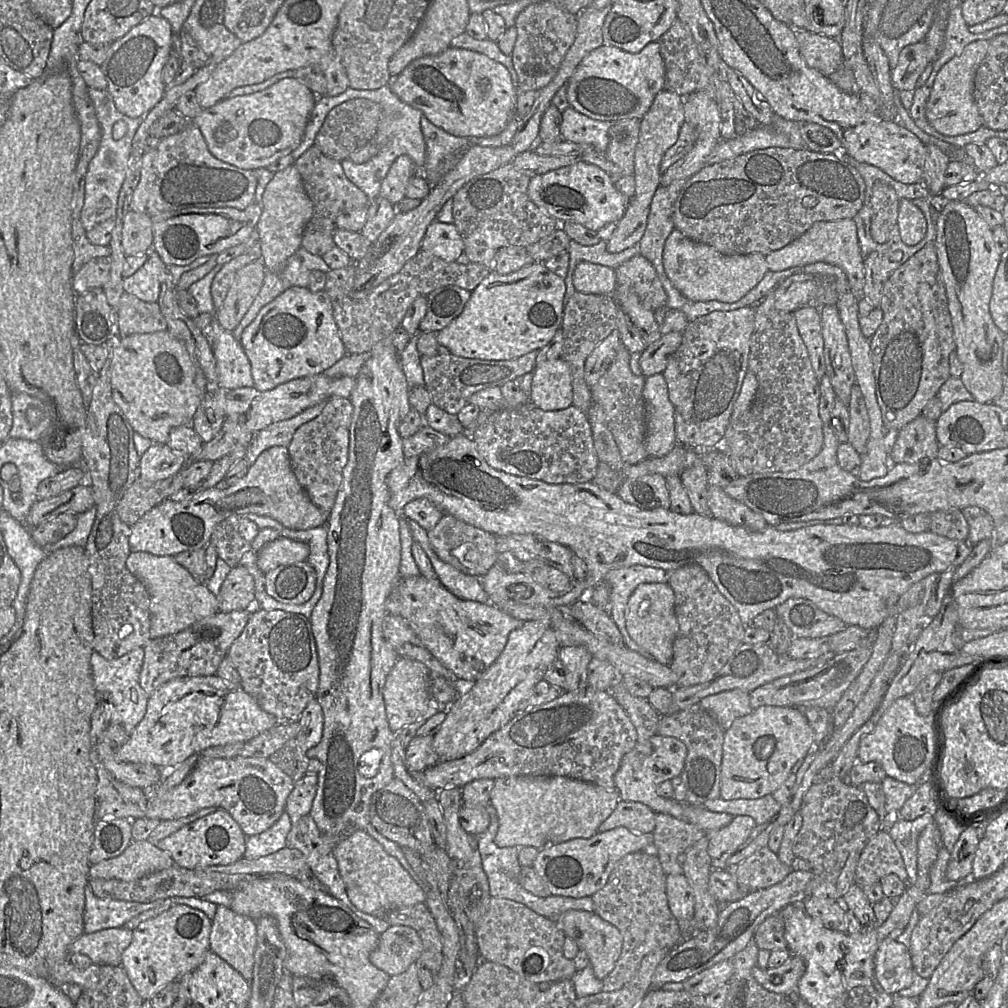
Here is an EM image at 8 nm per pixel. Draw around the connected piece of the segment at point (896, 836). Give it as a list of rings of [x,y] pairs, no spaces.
[[[924,814],[911,821],[898,818],[888,832],[903,858],[910,881],[914,881],[916,878],[918,835],[930,823],[938,827],[934,816],[930,814]]]

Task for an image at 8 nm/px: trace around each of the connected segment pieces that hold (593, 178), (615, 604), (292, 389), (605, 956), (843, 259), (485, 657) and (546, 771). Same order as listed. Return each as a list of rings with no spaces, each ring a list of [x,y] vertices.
[[[583,160],[532,177],[527,193],[539,208],[559,222],[577,223],[594,231],[608,223],[618,223],[630,203],[630,199],[616,189],[611,175]]]
[[[633,565],[609,571],[605,575],[604,582],[610,587],[610,602],[607,611],[622,633],[624,645],[648,659],[653,659],[652,655],[640,647],[627,632],[625,608],[637,586],[644,583],[667,583],[667,572],[659,568]]]
[[[319,373],[295,378],[269,391],[259,391],[254,387],[229,390],[224,397],[224,418],[256,434],[273,423],[290,419],[331,397],[349,398],[355,386],[356,378],[329,377]]]
[[[571,910],[552,920],[566,937],[586,952],[595,977],[606,978],[621,954],[621,932],[592,912]]]
[[[854,219],[819,221],[805,233],[779,250],[765,255],[768,270],[780,272],[793,267],[804,267],[815,262],[826,262],[840,267],[846,274],[849,290],[857,297],[863,297],[865,283],[864,256],[861,253],[857,227]]]
[[[423,575],[402,579],[388,596],[386,608],[389,615],[400,616],[409,623],[425,647],[457,680],[468,683],[474,683],[489,670],[501,655],[509,634],[523,624],[523,621],[511,617],[492,604],[459,599],[437,578],[427,578]]]
[[[588,686],[582,690],[563,691],[549,703],[520,711],[472,753],[460,759],[438,762],[422,771],[423,781],[429,788],[438,792],[450,787],[461,790],[466,784],[480,779],[560,776],[614,790],[614,775],[620,767],[620,762],[637,744],[635,727],[612,695]]]

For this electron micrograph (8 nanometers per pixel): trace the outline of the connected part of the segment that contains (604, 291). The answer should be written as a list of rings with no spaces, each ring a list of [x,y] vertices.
[[[580,262],[574,270],[573,284],[577,292],[612,296],[617,286],[614,268]]]

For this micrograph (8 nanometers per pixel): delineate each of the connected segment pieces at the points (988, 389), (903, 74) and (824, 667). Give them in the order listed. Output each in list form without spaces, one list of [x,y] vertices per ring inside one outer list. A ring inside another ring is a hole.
[[[949,201],[935,226],[933,243],[946,288],[955,352],[963,369],[960,378],[975,401],[993,403],[1002,394],[1007,380],[1003,365],[1006,333],[996,326],[989,310],[1001,253],[988,223],[965,201]]]
[[[922,41],[903,48],[897,65],[891,69],[891,82],[895,90],[913,91],[919,76],[934,63],[931,50]]]
[[[862,645],[854,648],[853,650],[845,651],[842,653],[833,654],[825,663],[818,665],[807,670],[803,670],[791,675],[777,678],[771,682],[761,685],[758,688],[749,692],[750,705],[753,709],[759,706],[786,706],[797,708],[808,707],[821,707],[828,709],[828,707],[834,708],[839,701],[844,691],[849,687],[852,681],[859,674],[863,666],[871,657],[872,646]]]

